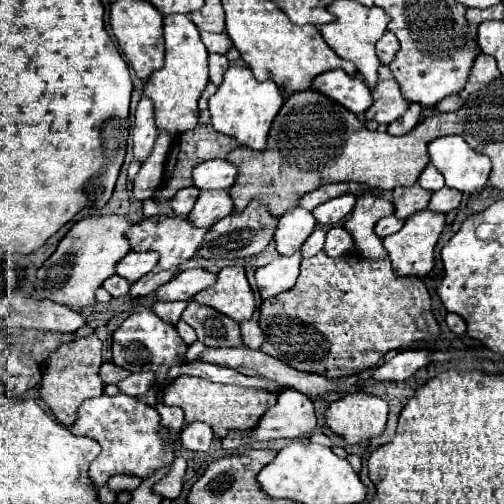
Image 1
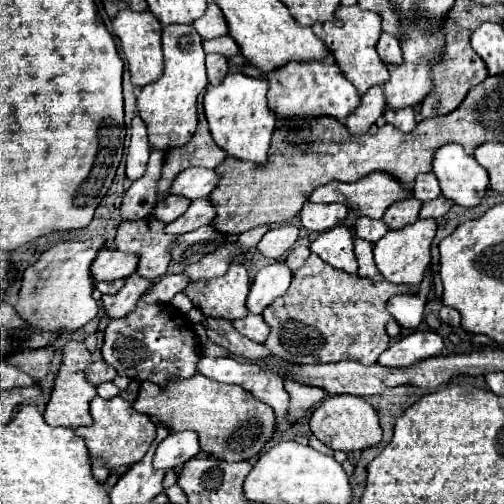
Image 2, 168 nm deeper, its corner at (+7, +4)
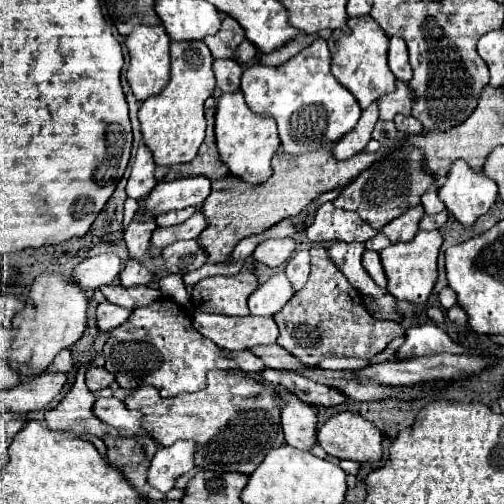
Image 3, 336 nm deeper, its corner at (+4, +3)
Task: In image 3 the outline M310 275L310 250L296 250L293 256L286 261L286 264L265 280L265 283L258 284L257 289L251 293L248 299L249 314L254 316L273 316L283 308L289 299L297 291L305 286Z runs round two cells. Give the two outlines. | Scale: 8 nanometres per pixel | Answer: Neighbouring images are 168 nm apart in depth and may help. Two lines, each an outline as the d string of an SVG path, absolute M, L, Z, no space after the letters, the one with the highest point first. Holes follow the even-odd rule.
M296 250L282 267L296 292L305 286L310 275L310 250Z
M281 268L265 280L265 283L258 284L257 289L251 293L248 299L249 314L254 316L273 316L283 308L296 291L293 284Z

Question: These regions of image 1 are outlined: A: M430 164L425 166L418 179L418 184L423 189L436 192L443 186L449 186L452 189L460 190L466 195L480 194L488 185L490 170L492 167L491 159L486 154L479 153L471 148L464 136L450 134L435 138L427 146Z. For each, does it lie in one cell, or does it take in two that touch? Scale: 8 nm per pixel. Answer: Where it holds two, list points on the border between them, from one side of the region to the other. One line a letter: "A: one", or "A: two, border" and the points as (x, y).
A: two, border (430, 164), (442, 175), (446, 185)

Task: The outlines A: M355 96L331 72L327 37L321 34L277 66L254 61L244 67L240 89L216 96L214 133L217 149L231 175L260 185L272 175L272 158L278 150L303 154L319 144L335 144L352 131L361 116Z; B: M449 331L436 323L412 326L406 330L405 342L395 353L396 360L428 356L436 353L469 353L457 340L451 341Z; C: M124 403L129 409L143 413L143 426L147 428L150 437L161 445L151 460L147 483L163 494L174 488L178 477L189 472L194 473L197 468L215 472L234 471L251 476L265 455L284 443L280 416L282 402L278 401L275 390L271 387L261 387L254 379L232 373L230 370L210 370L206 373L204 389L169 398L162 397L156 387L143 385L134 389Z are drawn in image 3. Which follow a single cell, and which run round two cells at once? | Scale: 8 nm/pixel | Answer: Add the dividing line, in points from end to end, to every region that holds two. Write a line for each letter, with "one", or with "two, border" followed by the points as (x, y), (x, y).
A: two, border (240, 87), (244, 101), (252, 109), (260, 114), (270, 115), (274, 119), (281, 148)
B: one
C: two, border (161, 446), (166, 446), (179, 439), (190, 439), (195, 444), (193, 459), (197, 467)

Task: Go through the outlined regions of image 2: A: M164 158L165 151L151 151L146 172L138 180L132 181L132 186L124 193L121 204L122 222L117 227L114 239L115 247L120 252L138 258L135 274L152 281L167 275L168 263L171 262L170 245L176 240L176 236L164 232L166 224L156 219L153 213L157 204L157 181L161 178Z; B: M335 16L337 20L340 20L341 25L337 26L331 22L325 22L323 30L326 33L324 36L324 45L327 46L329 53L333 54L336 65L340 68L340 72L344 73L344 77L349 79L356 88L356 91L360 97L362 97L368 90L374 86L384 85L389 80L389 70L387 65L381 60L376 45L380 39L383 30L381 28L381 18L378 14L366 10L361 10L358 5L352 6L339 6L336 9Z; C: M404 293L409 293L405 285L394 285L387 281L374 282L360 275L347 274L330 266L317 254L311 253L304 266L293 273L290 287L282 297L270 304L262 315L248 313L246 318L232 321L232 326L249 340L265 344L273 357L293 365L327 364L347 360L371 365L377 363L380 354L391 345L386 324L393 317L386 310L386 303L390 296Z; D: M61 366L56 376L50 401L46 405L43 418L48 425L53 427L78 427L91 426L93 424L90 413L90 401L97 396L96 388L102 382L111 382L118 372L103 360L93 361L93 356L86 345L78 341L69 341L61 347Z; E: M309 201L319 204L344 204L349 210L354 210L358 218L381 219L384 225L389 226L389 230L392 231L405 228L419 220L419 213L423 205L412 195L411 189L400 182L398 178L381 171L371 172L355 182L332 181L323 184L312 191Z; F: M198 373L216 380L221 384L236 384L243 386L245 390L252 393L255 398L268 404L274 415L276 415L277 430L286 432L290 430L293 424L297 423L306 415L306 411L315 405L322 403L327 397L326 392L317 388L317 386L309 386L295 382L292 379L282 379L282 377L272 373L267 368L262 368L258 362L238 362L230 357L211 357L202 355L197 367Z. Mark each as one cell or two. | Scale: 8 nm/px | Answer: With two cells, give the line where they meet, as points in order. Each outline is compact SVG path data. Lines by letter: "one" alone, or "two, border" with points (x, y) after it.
A: two, border (152, 213), (149, 212), (144, 217), (138, 219), (122, 221)
B: one
C: two, border (260, 315), (269, 327), (269, 334), (263, 343)
D: two, border (93, 361), (83, 370), (83, 374), (96, 386)
E: two, border (410, 192), (404, 199), (394, 202), (383, 213), (381, 218)
F: two, border (284, 380), (283, 388), (289, 398), (287, 417), (293, 423)

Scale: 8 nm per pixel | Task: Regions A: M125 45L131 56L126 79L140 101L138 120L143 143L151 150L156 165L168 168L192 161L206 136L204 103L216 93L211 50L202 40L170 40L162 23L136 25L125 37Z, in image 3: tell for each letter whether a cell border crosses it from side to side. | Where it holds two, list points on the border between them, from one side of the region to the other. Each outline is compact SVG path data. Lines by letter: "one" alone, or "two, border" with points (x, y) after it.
A: two, border (170, 40), (169, 80), (160, 91), (140, 102)

